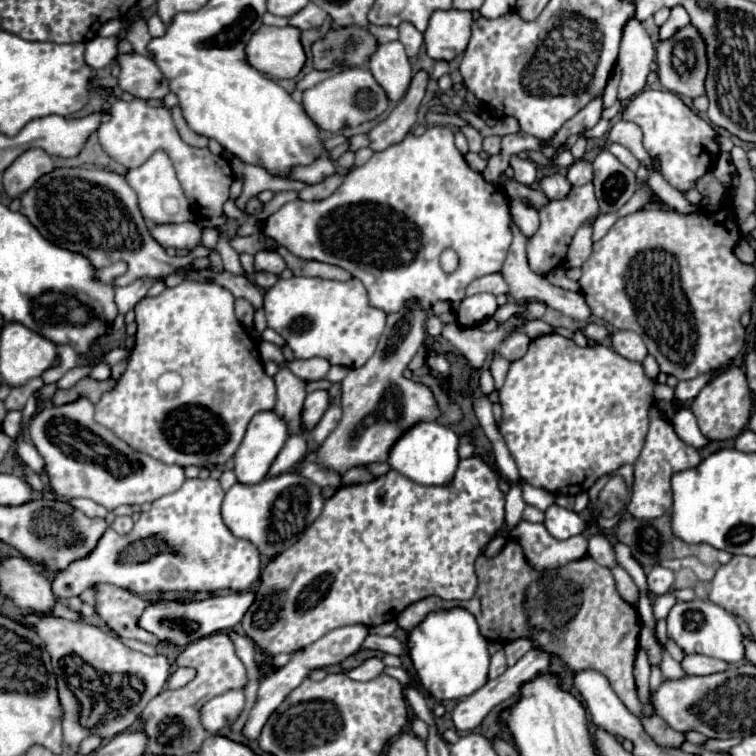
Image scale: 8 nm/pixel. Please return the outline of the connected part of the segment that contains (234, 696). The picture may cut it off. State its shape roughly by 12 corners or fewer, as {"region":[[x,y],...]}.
{"region":[[228,690],[204,704],[202,724],[216,734],[236,722],[244,690]]}

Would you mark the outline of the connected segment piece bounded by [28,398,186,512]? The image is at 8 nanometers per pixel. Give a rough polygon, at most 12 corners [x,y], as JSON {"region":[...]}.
{"region":[[88,398],[28,432],[52,490],[112,512],[176,492],[184,468],[134,450]]}

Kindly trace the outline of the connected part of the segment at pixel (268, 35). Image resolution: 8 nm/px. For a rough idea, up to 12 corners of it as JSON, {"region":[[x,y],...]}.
{"region":[[260,26],[246,62],[294,78],[304,60],[300,30]]}

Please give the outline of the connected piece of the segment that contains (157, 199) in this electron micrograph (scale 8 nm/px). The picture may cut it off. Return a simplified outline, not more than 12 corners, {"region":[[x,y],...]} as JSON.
{"region":[[156,150],[126,180],[154,224],[196,220],[172,160]]}

